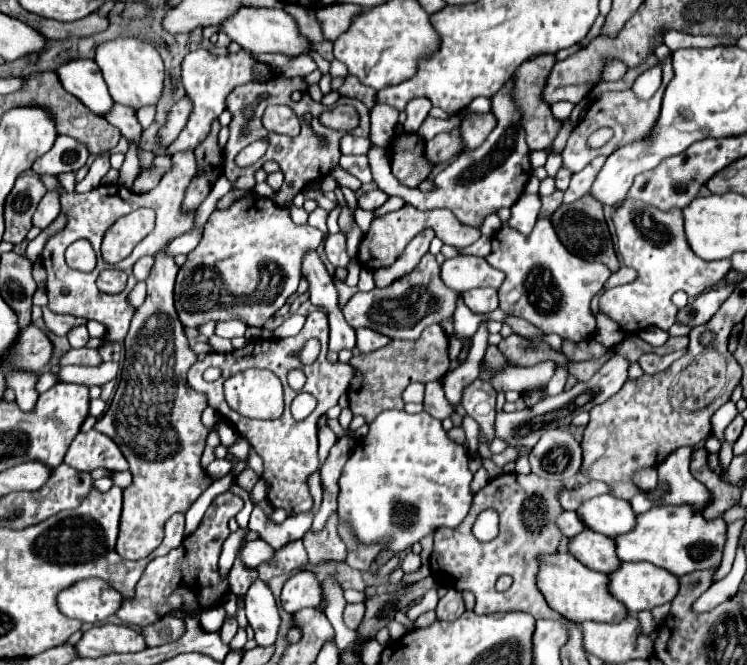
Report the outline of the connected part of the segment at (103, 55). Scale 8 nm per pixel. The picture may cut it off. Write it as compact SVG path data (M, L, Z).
M131 37L111 39L97 47L95 61L103 73L103 79L115 103L133 107L137 111L145 105L157 105L161 101L165 71L163 71L163 59L153 45Z

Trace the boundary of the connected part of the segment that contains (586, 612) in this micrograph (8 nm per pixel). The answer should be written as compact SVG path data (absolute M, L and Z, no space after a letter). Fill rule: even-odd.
M555 553L541 557L541 571L537 575L537 585L547 599L549 607L553 607L557 613L561 613L565 619L573 623L583 621L605 621L605 623L619 623L627 611L609 595L609 575L593 571L579 563L573 555L567 553Z

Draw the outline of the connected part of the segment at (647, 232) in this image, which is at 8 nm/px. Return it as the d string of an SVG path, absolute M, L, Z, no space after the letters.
M625 201L615 213L617 229L617 247L623 259L623 265L637 271L637 279L629 285L619 285L607 289L599 299L599 309L609 319L613 319L625 333L639 333L649 325L669 329L675 323L677 307L671 303L675 291L683 289L687 295L699 295L705 289L711 289L725 281L731 271L729 259L721 261L703 261L693 255L689 243L685 243L685 229L681 211L659 211L641 201Z

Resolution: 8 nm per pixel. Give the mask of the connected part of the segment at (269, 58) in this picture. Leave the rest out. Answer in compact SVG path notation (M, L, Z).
M257 55L257 59L261 59L263 63L267 63L269 67L273 67L273 71L285 75L285 77L307 77L309 73L313 73L317 69L315 61L309 55L299 55L299 57L285 57L285 55Z

